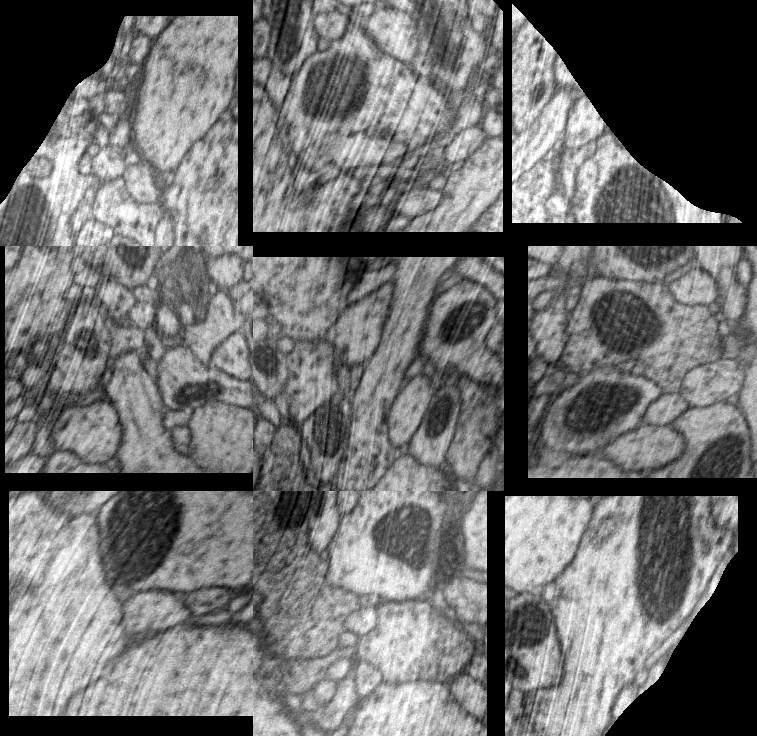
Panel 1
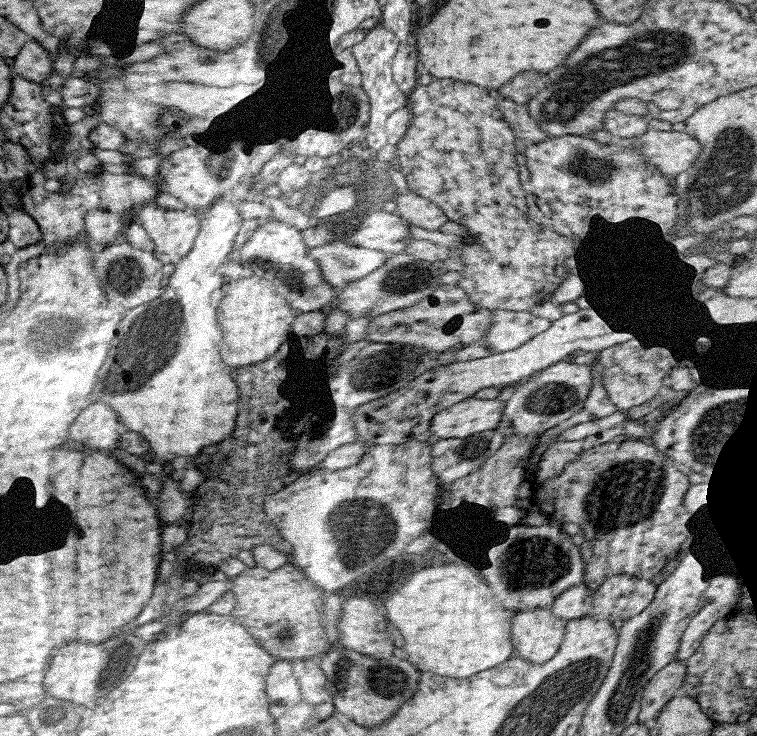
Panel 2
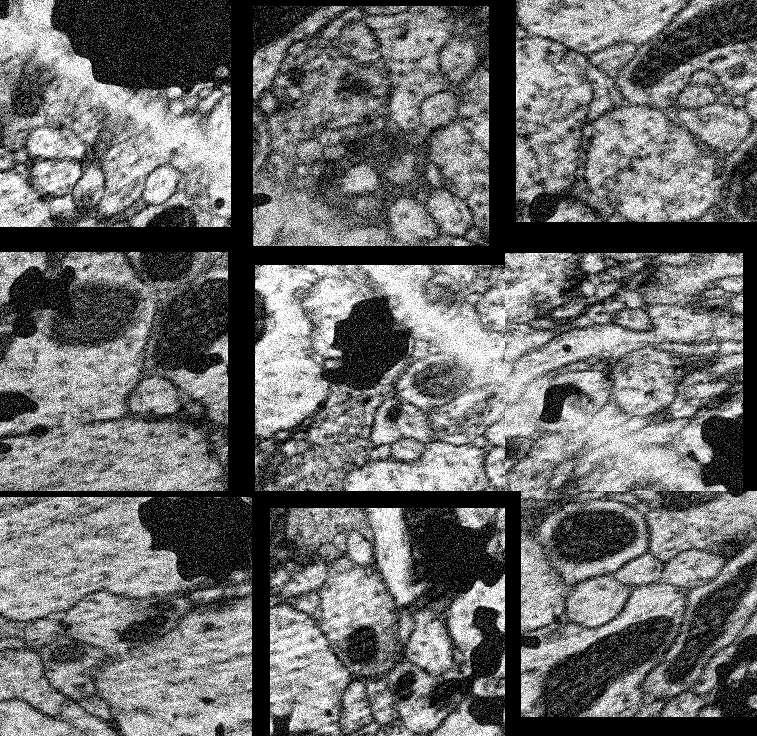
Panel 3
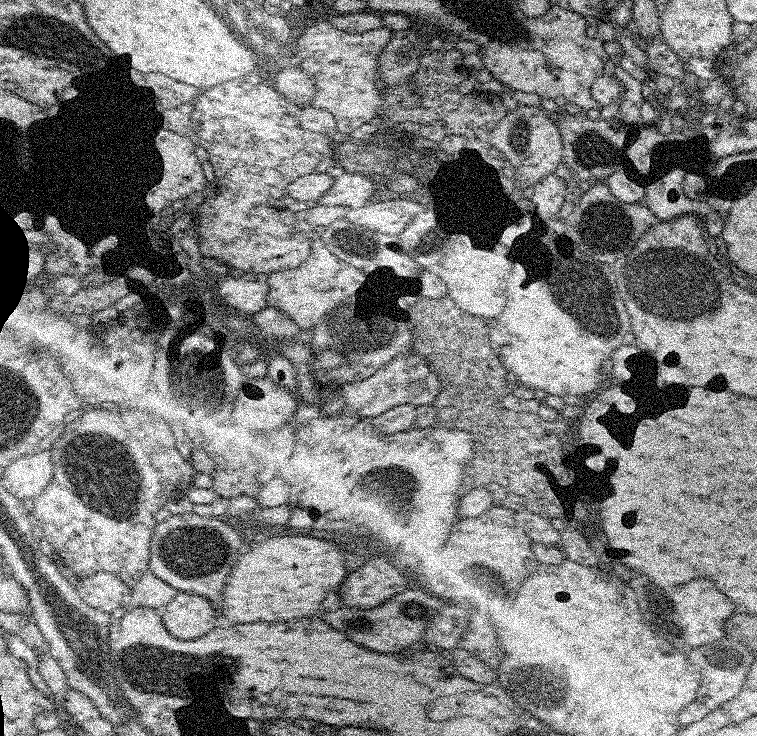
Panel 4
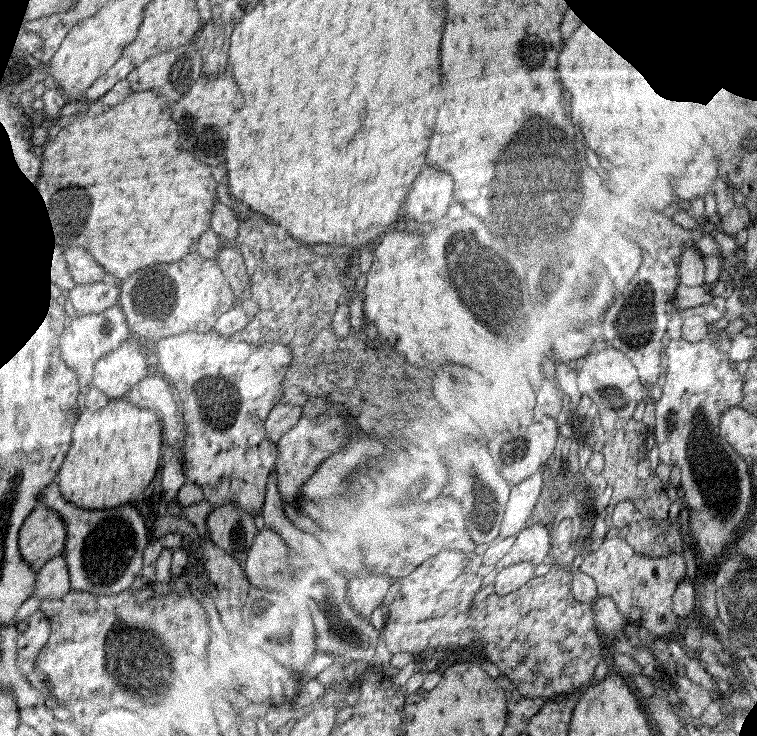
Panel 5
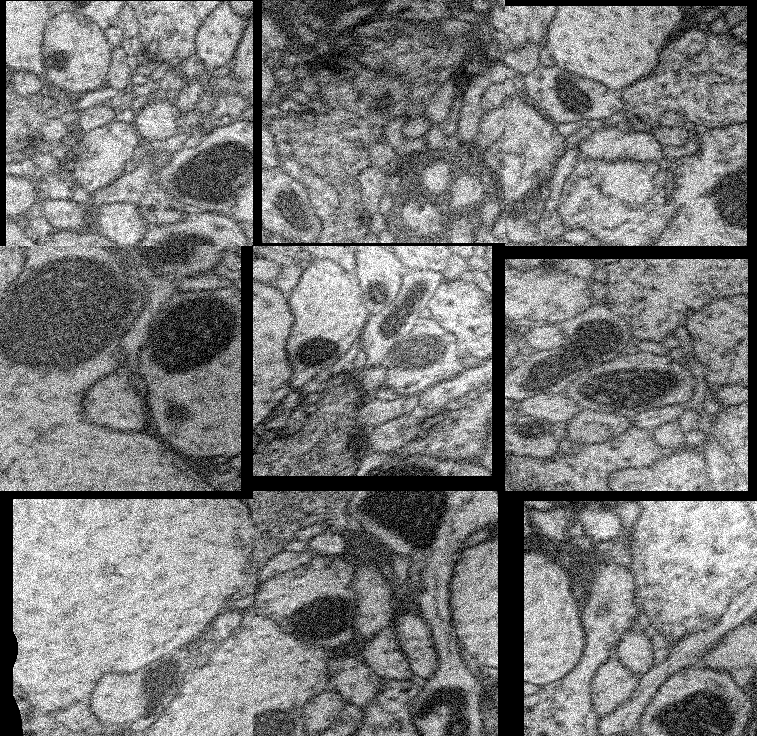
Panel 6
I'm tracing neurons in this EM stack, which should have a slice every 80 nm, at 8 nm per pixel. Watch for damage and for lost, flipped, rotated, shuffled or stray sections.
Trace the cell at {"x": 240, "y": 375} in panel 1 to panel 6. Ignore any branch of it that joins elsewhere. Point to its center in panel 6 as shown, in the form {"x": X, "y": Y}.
{"x": 432, "y": 252}

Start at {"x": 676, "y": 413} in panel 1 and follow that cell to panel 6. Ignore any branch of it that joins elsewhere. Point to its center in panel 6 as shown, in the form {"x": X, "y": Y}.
{"x": 637, "y": 651}

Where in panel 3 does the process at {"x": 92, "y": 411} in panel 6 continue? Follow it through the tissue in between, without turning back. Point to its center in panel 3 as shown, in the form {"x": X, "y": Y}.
{"x": 156, "y": 396}

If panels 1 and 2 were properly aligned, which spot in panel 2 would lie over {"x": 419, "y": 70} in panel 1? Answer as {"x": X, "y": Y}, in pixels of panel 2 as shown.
{"x": 686, "y": 187}

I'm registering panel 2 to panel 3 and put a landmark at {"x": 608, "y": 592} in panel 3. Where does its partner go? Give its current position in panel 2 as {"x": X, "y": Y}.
{"x": 548, "y": 632}

